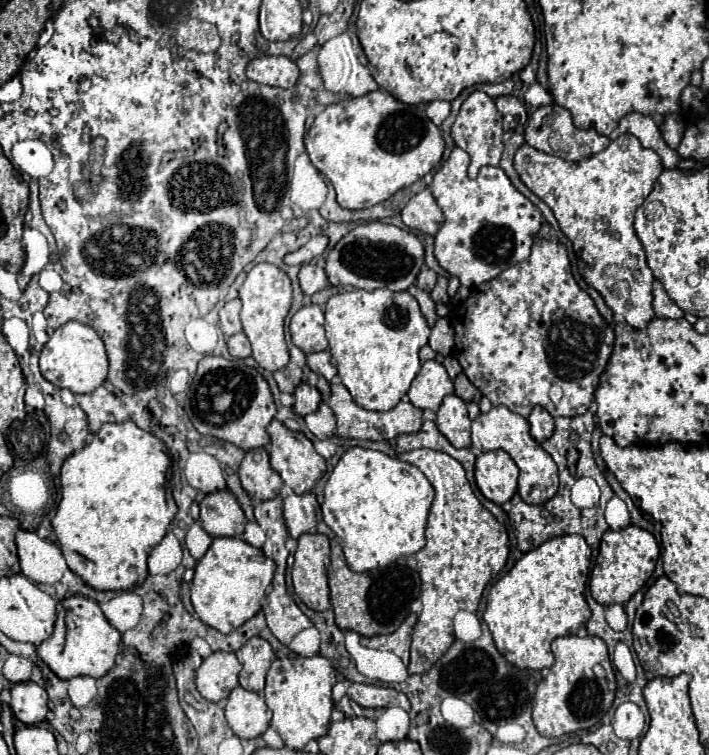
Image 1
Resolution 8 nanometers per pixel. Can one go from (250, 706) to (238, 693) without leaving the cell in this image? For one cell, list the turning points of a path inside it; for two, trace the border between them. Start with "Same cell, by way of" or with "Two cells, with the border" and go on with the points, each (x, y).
Same cell, by way of (253, 704)

